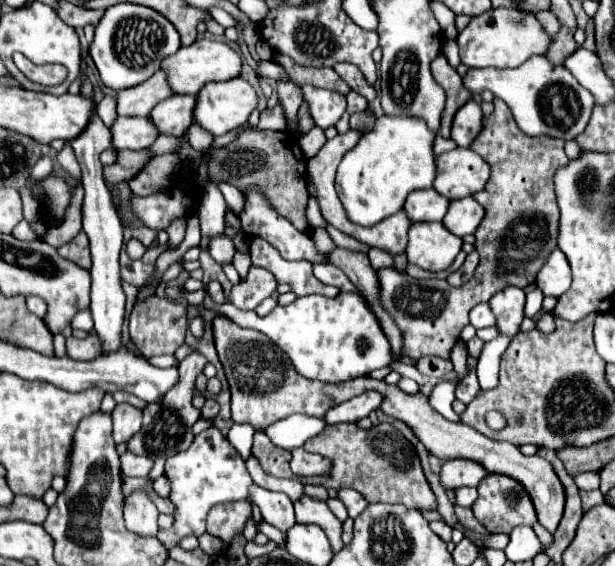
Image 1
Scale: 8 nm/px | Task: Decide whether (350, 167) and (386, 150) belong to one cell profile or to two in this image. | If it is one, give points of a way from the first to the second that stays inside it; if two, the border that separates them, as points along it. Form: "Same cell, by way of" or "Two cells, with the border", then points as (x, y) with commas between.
Same cell, by way of (368, 160)

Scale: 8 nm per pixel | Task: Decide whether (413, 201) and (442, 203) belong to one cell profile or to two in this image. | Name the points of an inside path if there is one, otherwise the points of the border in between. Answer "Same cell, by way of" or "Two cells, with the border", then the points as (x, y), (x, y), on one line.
Same cell, by way of (437, 207)

